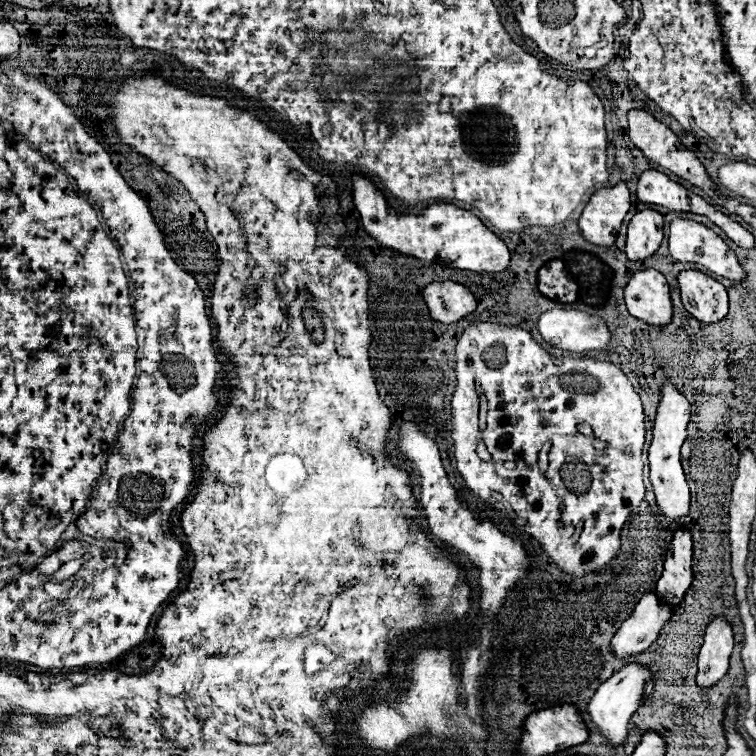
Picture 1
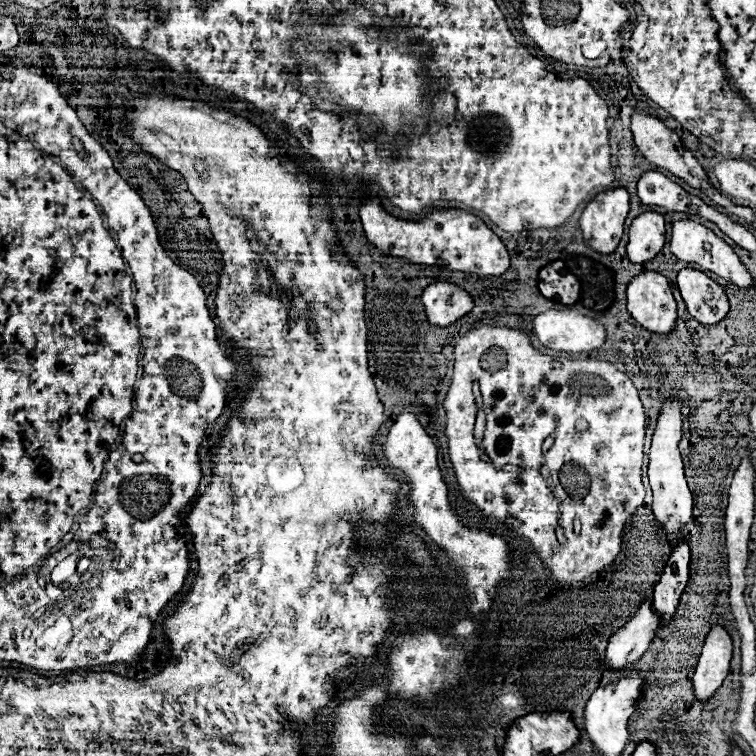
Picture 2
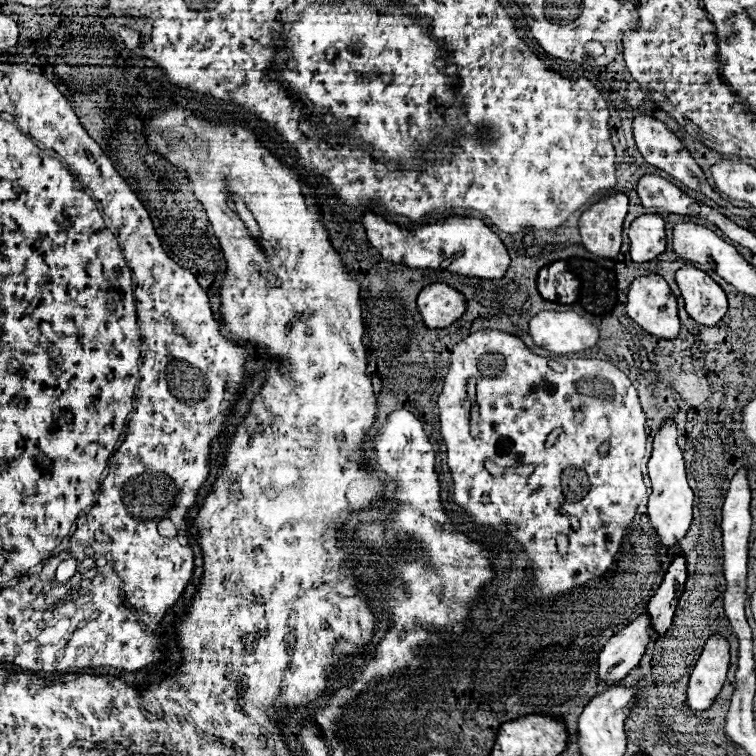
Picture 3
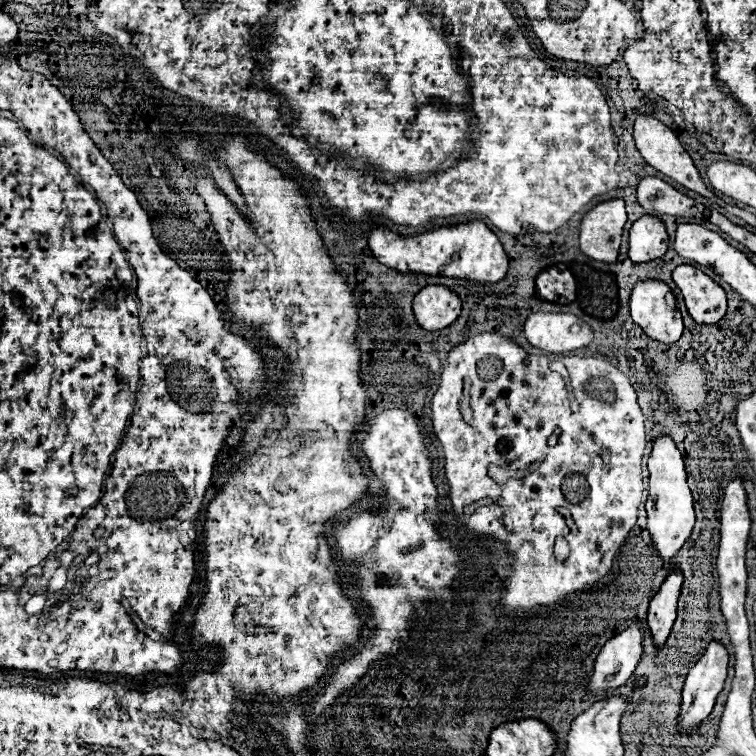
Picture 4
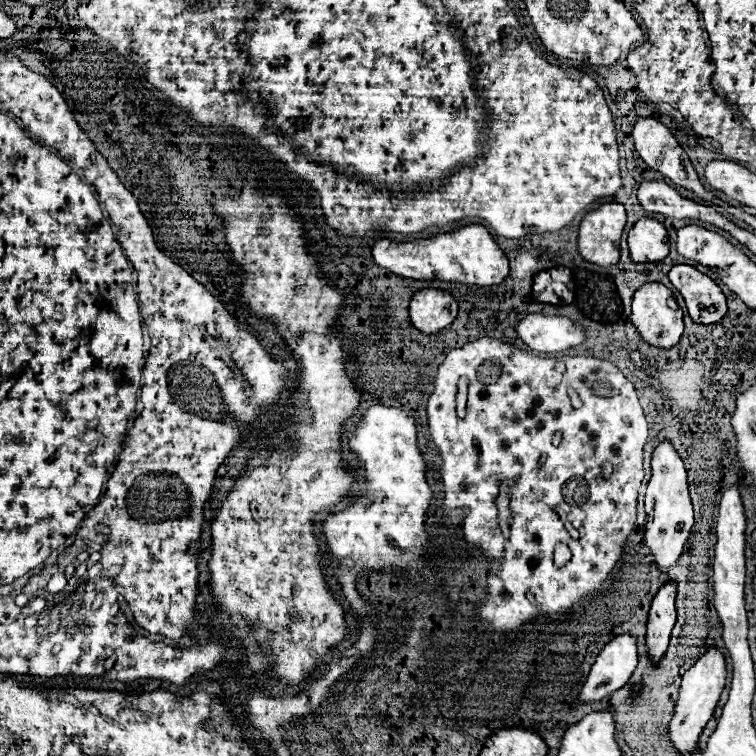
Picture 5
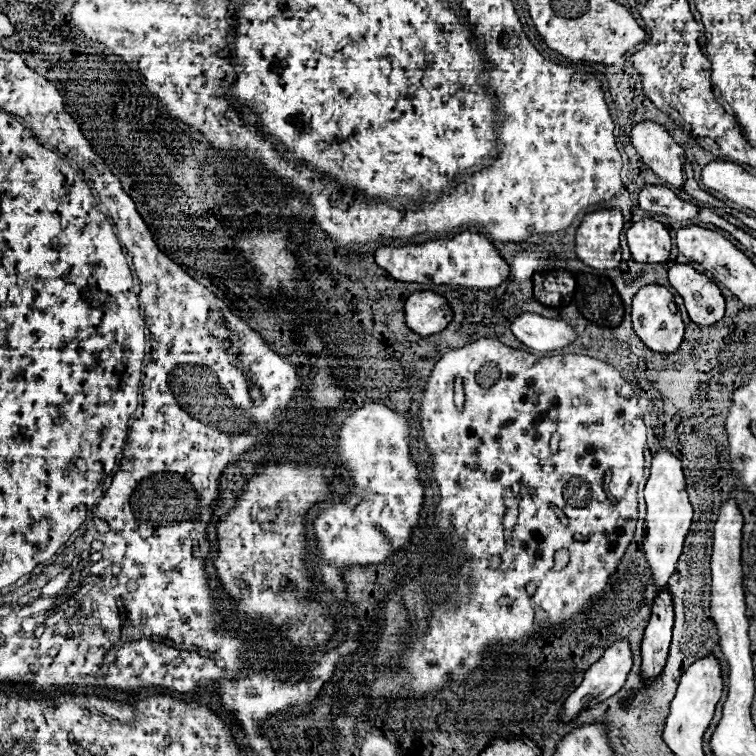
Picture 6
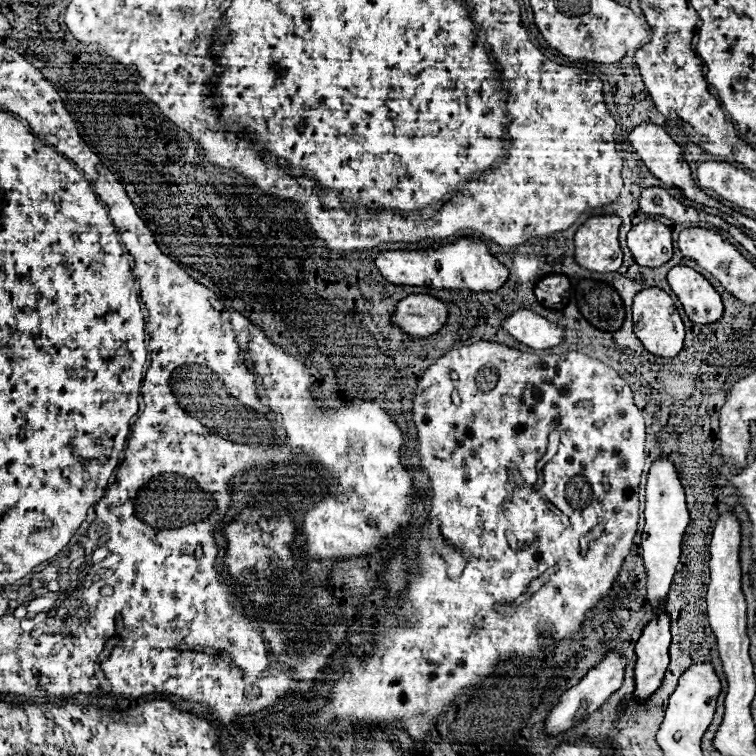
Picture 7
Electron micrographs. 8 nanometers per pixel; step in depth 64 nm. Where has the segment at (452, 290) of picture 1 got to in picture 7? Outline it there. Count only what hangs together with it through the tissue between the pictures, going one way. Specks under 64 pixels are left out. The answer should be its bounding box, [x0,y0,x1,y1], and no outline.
[392,294,446,338]

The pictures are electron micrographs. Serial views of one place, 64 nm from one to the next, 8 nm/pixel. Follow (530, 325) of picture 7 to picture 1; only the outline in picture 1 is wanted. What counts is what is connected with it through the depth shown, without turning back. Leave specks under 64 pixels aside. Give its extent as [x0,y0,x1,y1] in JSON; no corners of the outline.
[538,310,610,352]

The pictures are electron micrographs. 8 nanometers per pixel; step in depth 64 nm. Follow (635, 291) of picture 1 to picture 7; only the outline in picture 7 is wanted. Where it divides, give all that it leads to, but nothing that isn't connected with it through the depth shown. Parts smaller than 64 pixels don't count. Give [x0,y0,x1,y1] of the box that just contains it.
[632,288,684,358]

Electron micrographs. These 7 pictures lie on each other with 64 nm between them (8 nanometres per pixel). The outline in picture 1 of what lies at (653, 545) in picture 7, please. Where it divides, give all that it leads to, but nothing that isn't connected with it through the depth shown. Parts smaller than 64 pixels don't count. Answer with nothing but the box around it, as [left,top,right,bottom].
[650,386,690,522]

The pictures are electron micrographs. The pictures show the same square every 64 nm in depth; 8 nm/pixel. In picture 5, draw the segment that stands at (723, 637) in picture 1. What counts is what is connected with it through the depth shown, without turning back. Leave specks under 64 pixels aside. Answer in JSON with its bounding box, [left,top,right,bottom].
[668,648,726,754]

